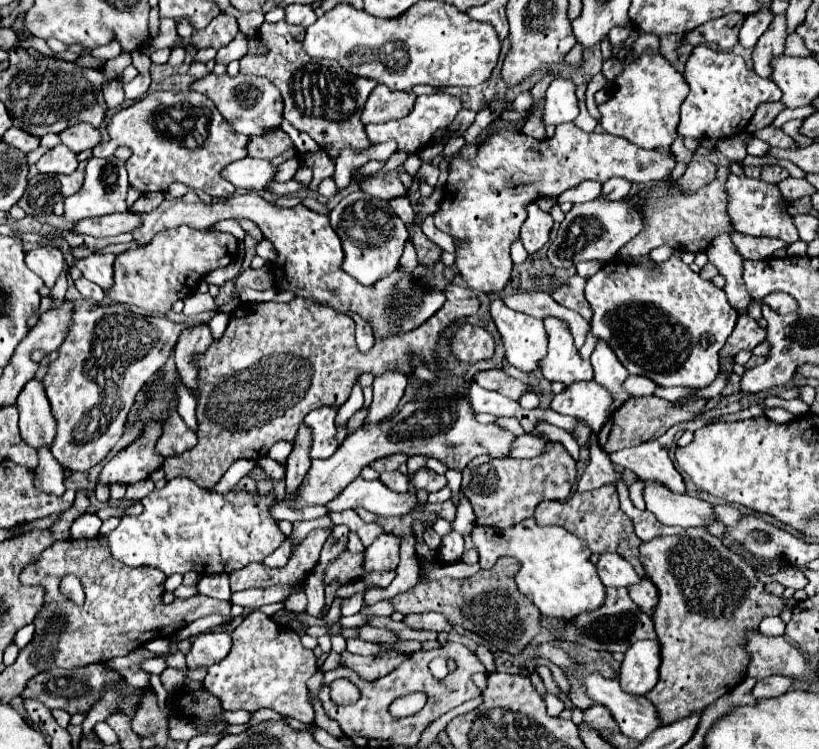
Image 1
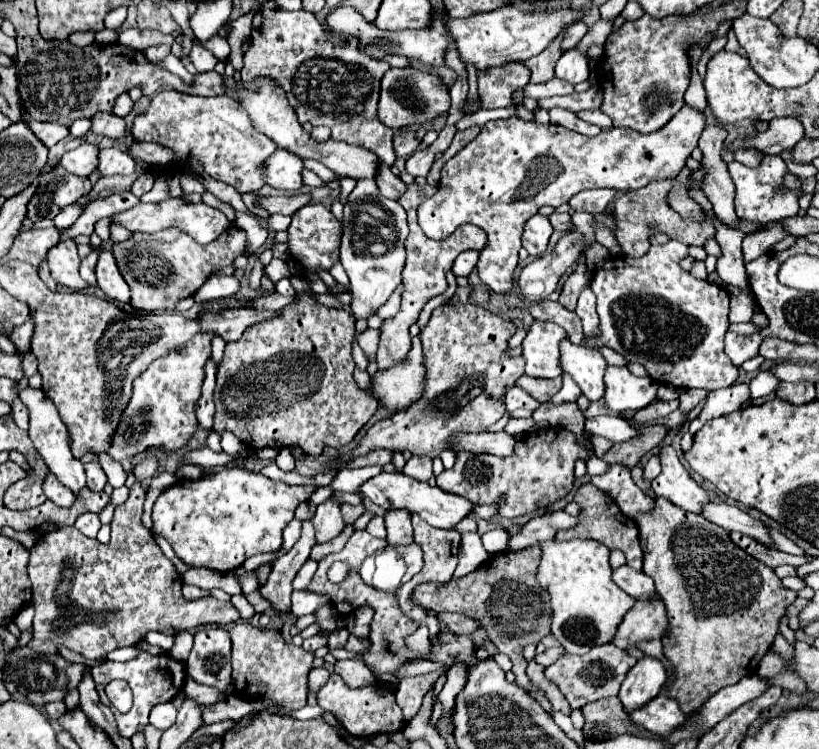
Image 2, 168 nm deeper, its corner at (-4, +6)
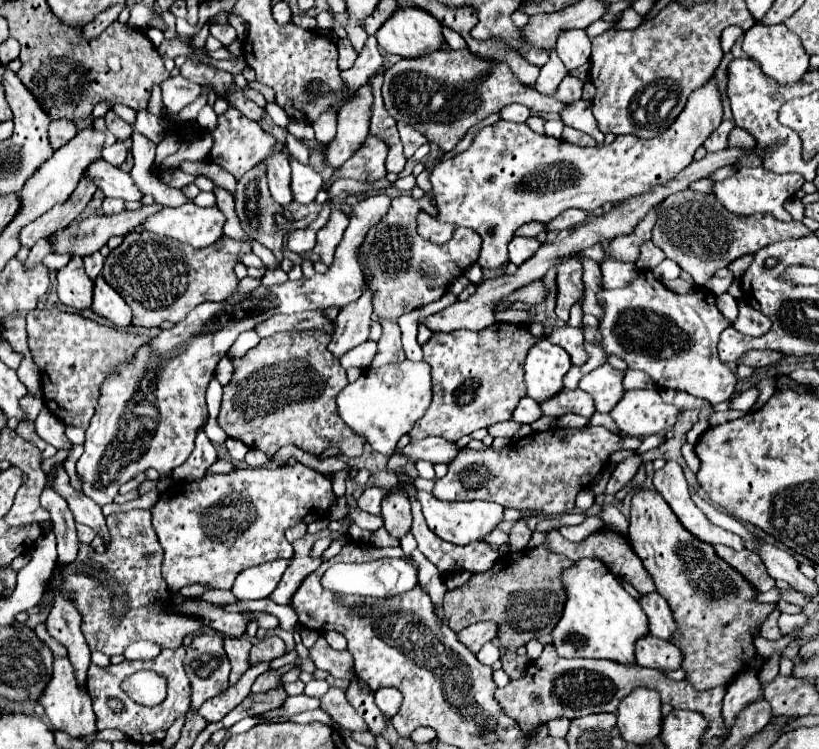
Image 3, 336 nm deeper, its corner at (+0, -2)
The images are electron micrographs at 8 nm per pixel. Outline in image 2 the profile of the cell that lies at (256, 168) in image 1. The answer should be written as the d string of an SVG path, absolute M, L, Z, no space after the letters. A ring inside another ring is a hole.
M278 149L266 161L266 181L270 187L282 189L282 191L298 191L304 185L302 169L304 169L304 163L300 157L294 157L294 153L286 149Z

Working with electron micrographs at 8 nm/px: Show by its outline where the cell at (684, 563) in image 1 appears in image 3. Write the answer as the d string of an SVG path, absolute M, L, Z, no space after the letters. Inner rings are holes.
M640 489L632 497L628 539L654 579L656 591L672 609L676 621L672 641L684 655L682 669L686 671L686 681L698 691L732 683L746 669L744 661L758 657L754 647L756 635L750 631L760 629L776 603L760 603L756 599L758 589L720 559L712 545L692 537L662 497L650 489Z

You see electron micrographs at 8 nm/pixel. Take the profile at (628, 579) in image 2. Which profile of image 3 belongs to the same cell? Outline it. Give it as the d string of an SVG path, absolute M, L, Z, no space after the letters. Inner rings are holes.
M646 593L646 595L640 595L638 603L640 603L640 607L644 609L644 613L648 617L650 633L654 633L660 639L670 641L676 625L674 625L672 611L670 611L666 599L660 597L658 593Z

